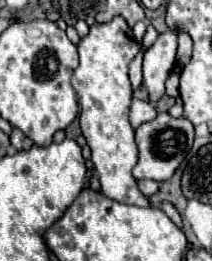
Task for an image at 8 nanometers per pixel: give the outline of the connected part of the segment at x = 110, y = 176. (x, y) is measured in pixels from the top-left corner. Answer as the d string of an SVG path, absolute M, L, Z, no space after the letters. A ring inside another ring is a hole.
M113 18L107 24L95 24L91 26L89 34L79 42L79 66L73 72L71 84L79 96L79 124L91 148L91 162L99 176L103 194L123 204L151 206L149 198L141 194L141 190L137 188L137 180L131 174L139 154L135 132L129 124L129 108L133 100L129 62L135 54L137 42L123 18Z

